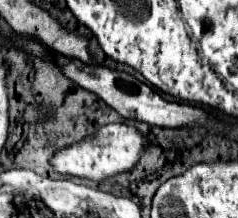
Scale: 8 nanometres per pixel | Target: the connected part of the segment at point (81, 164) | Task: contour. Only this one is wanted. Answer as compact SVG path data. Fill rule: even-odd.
M125 122L107 124L107 126L99 128L93 136L77 142L69 148L63 148L63 150L55 152L55 156L51 158L51 164L59 174L103 180L107 176L113 176L113 174L119 174L119 172L125 172L125 170L133 168L137 164L139 156L141 156L143 144L145 144L143 136L133 126L127 126Z

